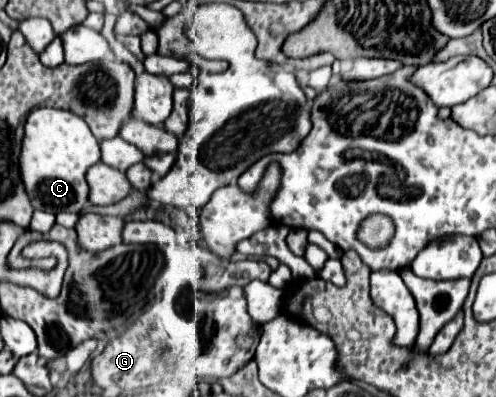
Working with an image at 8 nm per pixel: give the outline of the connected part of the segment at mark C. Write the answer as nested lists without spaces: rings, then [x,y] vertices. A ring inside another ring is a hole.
[[[35,108],[25,122],[25,136],[19,152],[19,176],[35,210],[75,212],[87,202],[85,172],[101,160],[99,140],[91,134],[87,122],[77,114],[57,108]]]

